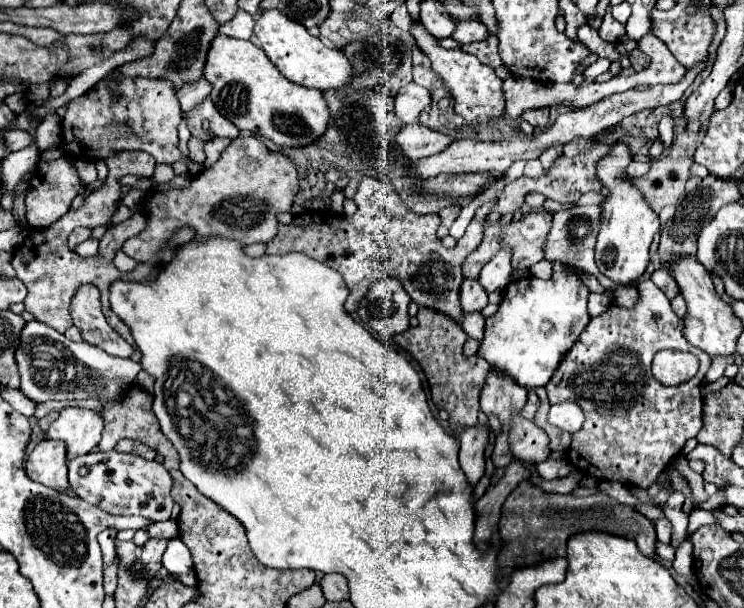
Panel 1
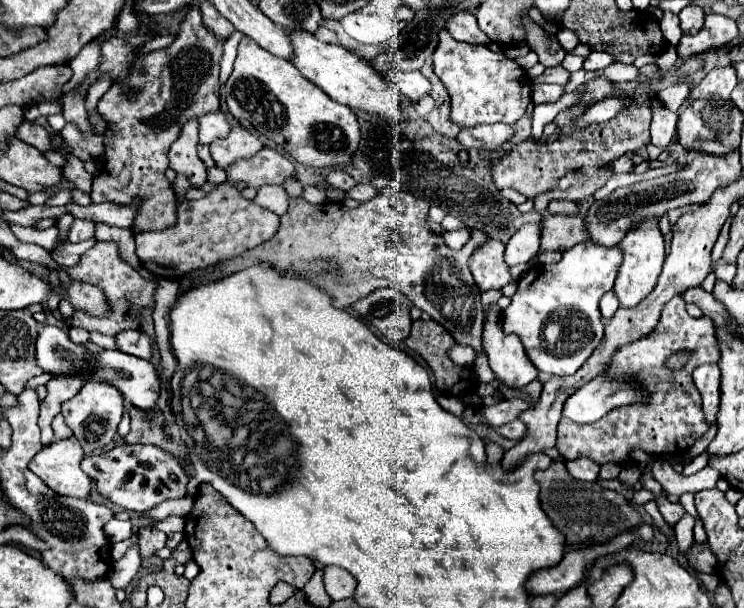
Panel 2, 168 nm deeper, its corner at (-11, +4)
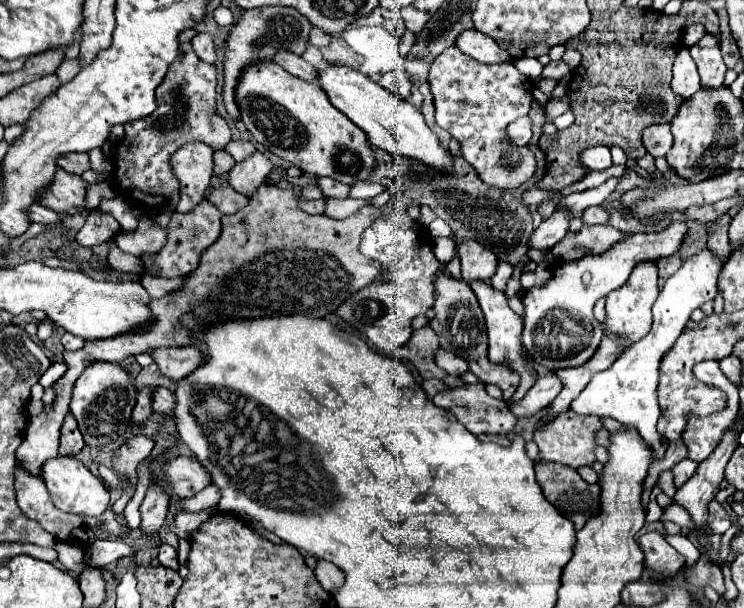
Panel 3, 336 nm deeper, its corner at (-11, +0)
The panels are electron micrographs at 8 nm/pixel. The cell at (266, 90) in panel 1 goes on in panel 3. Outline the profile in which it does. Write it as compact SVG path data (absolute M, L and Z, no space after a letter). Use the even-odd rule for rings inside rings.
M274 60L246 66L236 86L236 102L240 120L252 138L268 152L296 164L308 174L338 178L352 186L358 180L366 180L374 170L374 152L366 134L330 104L326 92L316 82L288 74Z

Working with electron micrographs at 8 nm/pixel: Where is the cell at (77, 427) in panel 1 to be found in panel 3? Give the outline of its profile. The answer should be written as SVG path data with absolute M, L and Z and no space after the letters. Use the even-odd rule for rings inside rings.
M94 362L84 370L72 390L70 412L76 418L84 442L92 450L100 450L106 444L118 440L130 426L130 414L136 404L136 388L130 382L128 372L120 364Z

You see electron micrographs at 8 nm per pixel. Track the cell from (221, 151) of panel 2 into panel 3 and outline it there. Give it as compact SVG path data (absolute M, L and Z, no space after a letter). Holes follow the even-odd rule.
M256 150L246 160L236 162L230 168L230 172L228 172L228 184L236 192L240 192L240 194L244 194L244 196L250 198L256 192L256 188L264 182L264 178L272 170L272 166L274 166L272 160L264 152Z

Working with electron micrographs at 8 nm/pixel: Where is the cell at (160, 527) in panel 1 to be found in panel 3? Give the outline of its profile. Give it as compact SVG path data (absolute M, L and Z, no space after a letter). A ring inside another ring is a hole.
M160 544L160 554L158 554L158 560L162 566L168 566L174 571L178 571L179 563L176 560L176 548L170 546L170 544Z

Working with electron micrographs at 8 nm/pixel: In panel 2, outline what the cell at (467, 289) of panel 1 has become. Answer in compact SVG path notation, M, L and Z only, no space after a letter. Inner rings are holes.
M498 240L482 242L470 256L468 266L480 290L500 290L512 280L504 262L504 244Z

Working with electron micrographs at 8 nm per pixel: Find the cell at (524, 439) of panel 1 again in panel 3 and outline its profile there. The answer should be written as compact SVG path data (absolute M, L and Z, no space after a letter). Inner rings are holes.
M478 382L478 384L466 384L462 388L456 388L456 390L450 390L446 394L436 394L434 398L434 404L440 406L440 408L446 408L450 410L460 424L464 424L466 430L470 430L472 434L492 434L492 436L506 436L506 434L512 434L514 432L514 426L516 426L516 418L512 416L512 412L508 410L508 404L504 400L498 400L498 398L492 398L486 394L484 390L484 384Z

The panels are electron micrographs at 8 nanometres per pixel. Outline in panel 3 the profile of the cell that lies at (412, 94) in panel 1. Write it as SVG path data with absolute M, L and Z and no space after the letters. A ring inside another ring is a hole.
M404 70L402 72L386 72L386 74L378 76L376 82L400 98L408 98L412 92L412 80Z

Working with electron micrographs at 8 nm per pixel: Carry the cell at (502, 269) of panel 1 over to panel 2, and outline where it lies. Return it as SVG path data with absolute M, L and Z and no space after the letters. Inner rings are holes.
M542 222L524 224L508 242L506 246L506 264L522 264L528 262L540 250L540 236L542 236Z

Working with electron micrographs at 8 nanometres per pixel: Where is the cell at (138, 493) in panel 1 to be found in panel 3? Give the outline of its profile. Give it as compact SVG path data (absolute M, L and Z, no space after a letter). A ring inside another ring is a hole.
M172 456L162 462L162 472L174 494L180 498L190 498L210 484L210 476L204 466L184 456Z

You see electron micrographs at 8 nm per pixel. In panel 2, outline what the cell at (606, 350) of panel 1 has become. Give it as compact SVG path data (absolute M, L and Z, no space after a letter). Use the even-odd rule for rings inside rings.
M682 296L672 298L662 310L660 326L656 326L656 330L648 338L632 342L632 346L624 346L624 350L616 354L616 362L612 362L610 366L610 370L634 374L640 384L646 382L650 404L616 408L608 412L602 420L588 426L562 417L558 424L556 448L564 460L586 456L596 464L618 464L630 456L632 448L642 448L650 456L674 458L682 456L708 430L704 426L700 392L692 382L692 370L700 364L720 360L720 340L716 336L716 326L708 316L692 318L688 316L684 306L686 302L682 300ZM678 352L690 352L690 358L680 370L670 370L666 366L666 360Z

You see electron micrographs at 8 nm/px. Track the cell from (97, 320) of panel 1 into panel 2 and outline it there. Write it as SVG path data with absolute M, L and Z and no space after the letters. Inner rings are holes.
M124 330L116 334L116 342L118 342L118 350L150 360L152 356L152 348L154 348L154 340L152 336L148 336L142 330Z

